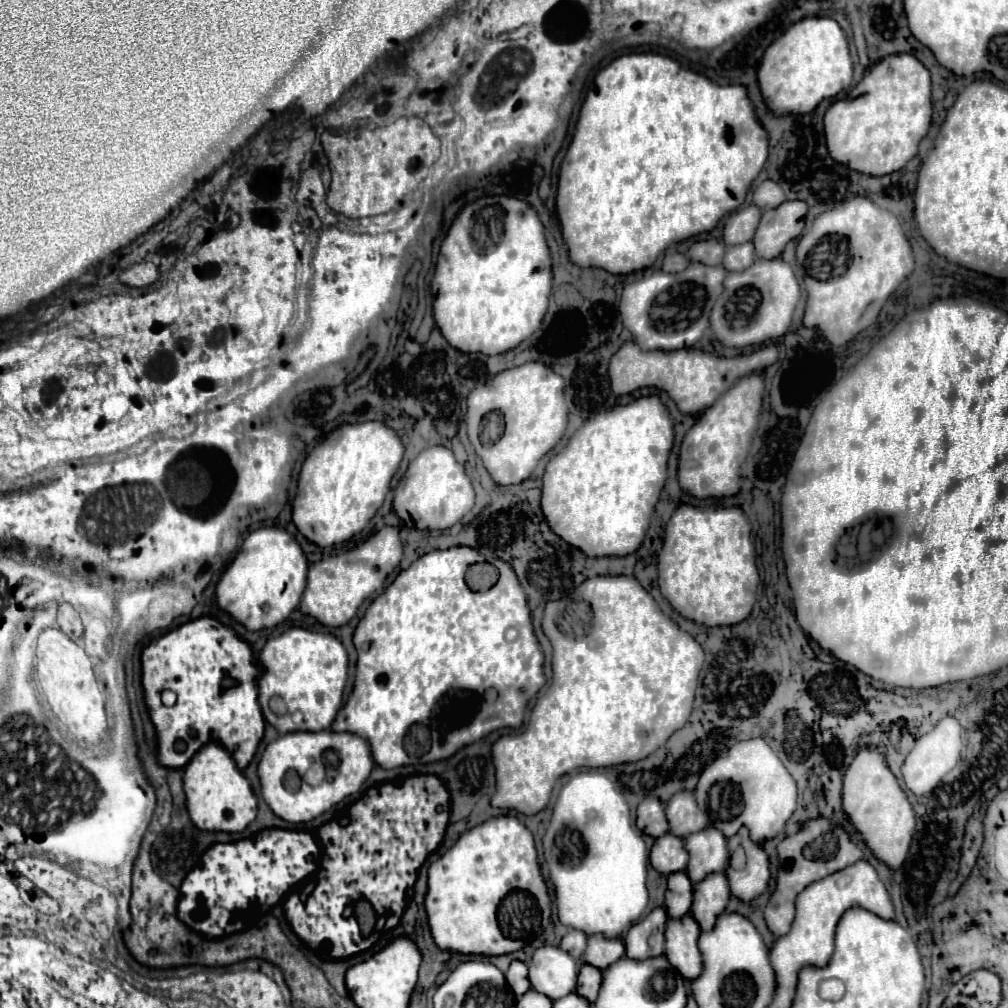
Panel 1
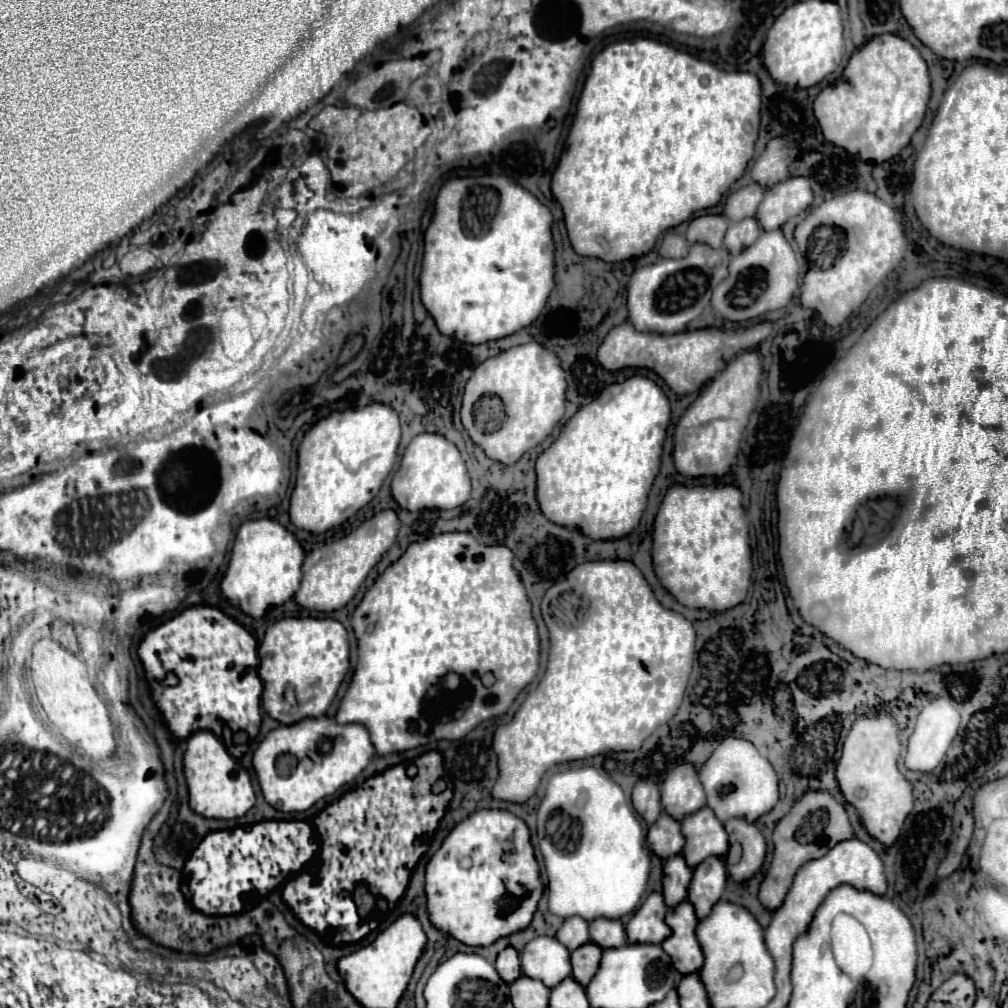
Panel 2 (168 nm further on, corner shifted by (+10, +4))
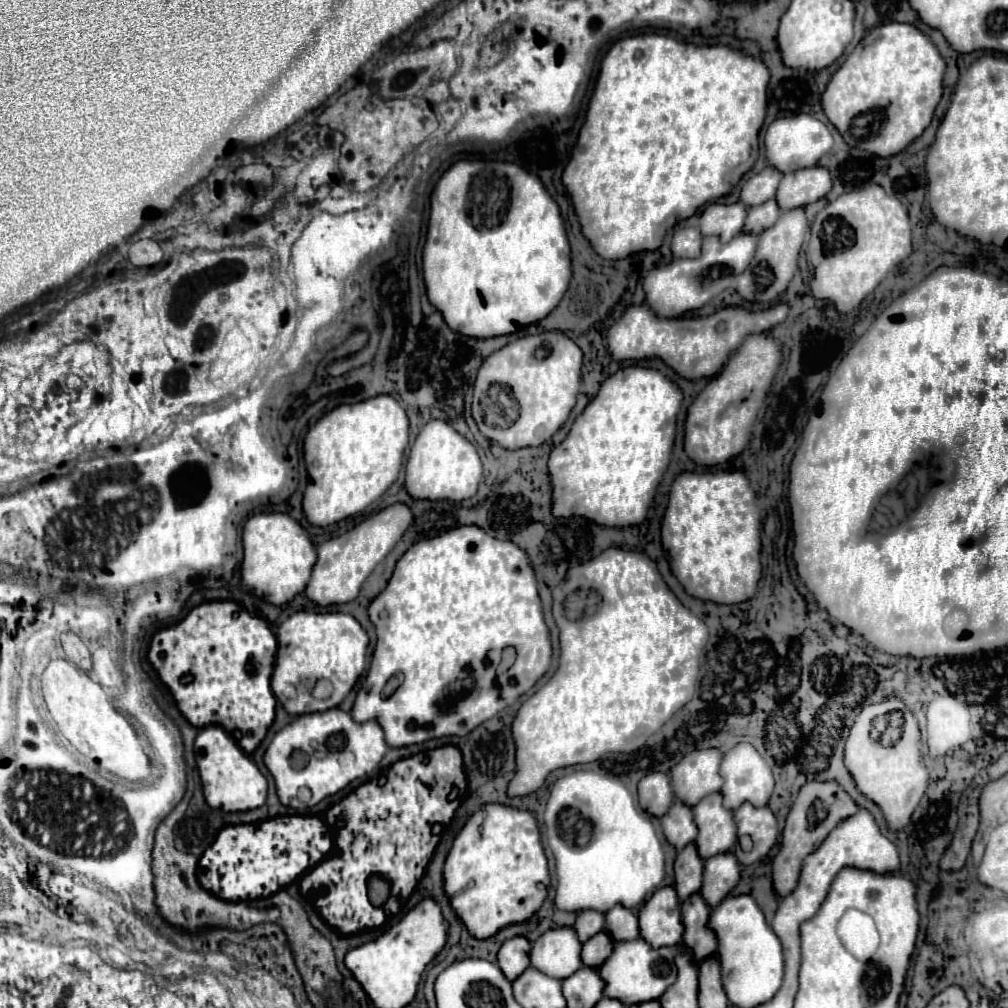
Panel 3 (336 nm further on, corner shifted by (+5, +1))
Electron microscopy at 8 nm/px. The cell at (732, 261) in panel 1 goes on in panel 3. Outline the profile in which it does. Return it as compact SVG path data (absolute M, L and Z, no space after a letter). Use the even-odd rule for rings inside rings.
M775 198L767 200L767 202L759 204L759 206L751 206L743 230L753 232L753 234L761 234L763 230L771 228L777 222L779 214L781 214L781 208L779 208Z

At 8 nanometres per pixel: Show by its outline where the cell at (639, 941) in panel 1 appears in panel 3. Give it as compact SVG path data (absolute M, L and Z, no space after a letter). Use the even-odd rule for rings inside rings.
M673 886L659 888L639 912L641 938L651 946L677 946L685 932L679 896Z

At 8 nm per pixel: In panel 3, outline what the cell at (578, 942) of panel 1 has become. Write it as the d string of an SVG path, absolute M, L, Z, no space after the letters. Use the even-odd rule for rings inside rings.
M583 910L577 916L575 922L575 930L581 942L587 942L591 936L595 936L597 932L601 932L605 926L605 914L597 912L597 910Z

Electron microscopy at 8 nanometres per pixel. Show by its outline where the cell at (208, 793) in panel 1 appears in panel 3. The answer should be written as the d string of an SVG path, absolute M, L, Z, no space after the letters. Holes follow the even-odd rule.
M207 726L199 732L195 740L195 756L203 782L203 796L209 806L225 812L241 812L263 806L267 798L267 778L221 726Z

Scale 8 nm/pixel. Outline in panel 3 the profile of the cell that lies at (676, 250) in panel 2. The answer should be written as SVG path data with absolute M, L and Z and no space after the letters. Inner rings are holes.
M679 228L673 234L671 252L675 258L697 258L701 250L701 242L703 242L703 234L699 232L699 228Z

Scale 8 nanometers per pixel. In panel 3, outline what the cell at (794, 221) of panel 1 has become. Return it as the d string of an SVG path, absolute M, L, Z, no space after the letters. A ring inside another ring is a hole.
M803 168L791 174L783 174L775 198L783 210L791 210L823 198L831 190L831 186L833 178L827 168Z

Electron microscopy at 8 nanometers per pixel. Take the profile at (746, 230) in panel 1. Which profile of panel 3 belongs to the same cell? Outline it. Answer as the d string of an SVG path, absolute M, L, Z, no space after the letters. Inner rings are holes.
M765 166L759 174L751 176L741 190L741 202L745 202L747 206L757 206L763 204L765 200L775 196L775 190L779 186L781 180L781 172L775 170L773 166Z

